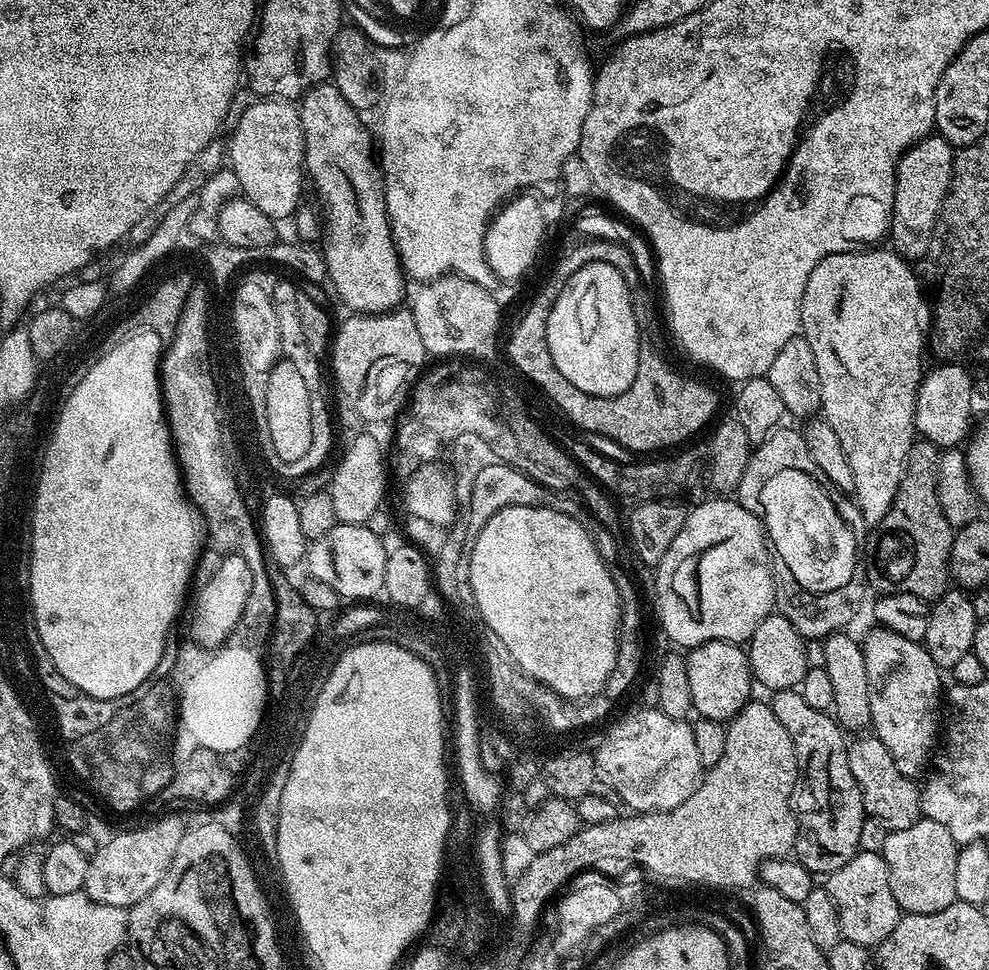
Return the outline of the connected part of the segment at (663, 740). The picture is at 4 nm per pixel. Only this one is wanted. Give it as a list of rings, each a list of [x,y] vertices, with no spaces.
[[[655,706],[622,717],[594,751],[594,767],[599,783],[605,784],[621,805],[629,804],[636,814],[665,812],[686,802],[702,779],[692,724],[670,718]]]

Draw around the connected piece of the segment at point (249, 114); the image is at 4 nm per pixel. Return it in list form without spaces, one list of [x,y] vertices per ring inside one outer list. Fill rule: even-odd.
[[[260,98],[249,103],[238,126],[230,134],[228,162],[239,180],[245,199],[272,220],[282,222],[286,217],[289,219],[301,203],[300,192],[304,183],[304,131],[301,128],[299,109],[293,103],[279,98]]]

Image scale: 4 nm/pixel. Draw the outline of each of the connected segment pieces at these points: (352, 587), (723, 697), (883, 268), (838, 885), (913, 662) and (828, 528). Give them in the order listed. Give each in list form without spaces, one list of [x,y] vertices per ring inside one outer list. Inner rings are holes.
[[[336,523],[330,534],[311,541],[306,553],[306,571],[314,578],[334,586],[334,590],[345,601],[368,600],[371,596],[380,596],[384,591],[386,562],[389,549],[384,548],[385,541],[362,524]]]
[[[711,640],[687,653],[686,674],[690,674],[693,709],[705,720],[727,722],[740,713],[753,695],[754,677],[748,667],[747,651],[729,640]]]
[[[872,246],[867,250],[853,250],[851,252],[839,252],[830,254],[810,270],[810,278],[806,282],[806,290],[802,298],[802,310],[800,311],[800,326],[802,334],[810,342],[810,350],[814,350],[814,366],[818,366],[818,378],[820,379],[820,407],[823,419],[838,434],[838,442],[850,462],[850,474],[854,478],[854,490],[851,495],[856,499],[860,507],[860,516],[866,523],[878,526],[882,518],[892,508],[894,494],[898,494],[898,486],[902,482],[904,468],[908,464],[908,455],[917,435],[916,423],[914,422],[914,406],[918,386],[926,371],[924,365],[924,352],[926,356],[926,328],[920,325],[920,280],[911,263],[899,256],[897,252],[884,246]]]
[[[859,851],[854,858],[850,858],[850,862],[846,862],[846,866],[827,873],[826,880],[830,898],[834,898],[834,906],[838,906],[838,922],[842,926],[843,939],[872,950],[890,938],[894,926],[898,926],[902,910],[894,898],[894,890],[890,890],[890,870],[881,853]]]
[[[888,628],[873,629],[862,640],[866,678],[870,682],[870,728],[882,746],[890,750],[890,758],[894,758],[898,771],[916,778],[929,767],[942,728],[942,670],[921,641],[902,638],[902,634],[894,634]]]
[[[800,470],[777,472],[760,488],[762,522],[771,547],[780,554],[802,588],[814,593],[832,592],[847,585],[856,574],[856,540],[844,524],[829,493],[812,480],[813,475]]]

